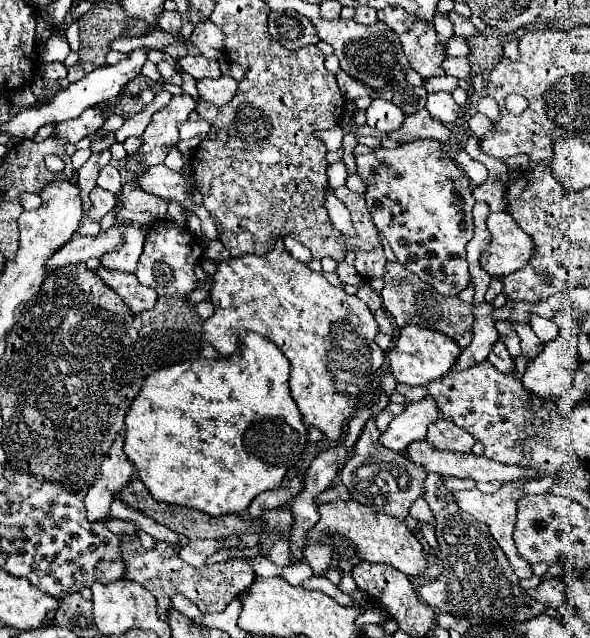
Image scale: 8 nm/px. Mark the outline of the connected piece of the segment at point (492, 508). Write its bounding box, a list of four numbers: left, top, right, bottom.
[453,479,553,579]

